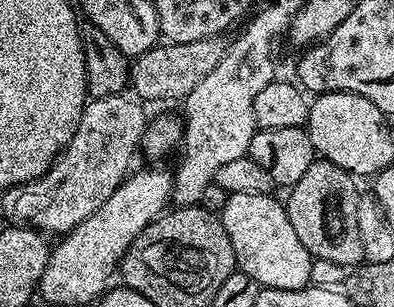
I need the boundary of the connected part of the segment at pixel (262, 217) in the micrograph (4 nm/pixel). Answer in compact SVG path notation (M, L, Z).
M260 193L228 195L220 218L228 233L228 241L232 241L237 270L248 273L248 277L256 277L264 289L299 291L301 287L311 286L314 259L308 249L304 249L300 237L296 237L296 229L292 229L292 221L288 221L285 206L274 198L273 194Z

